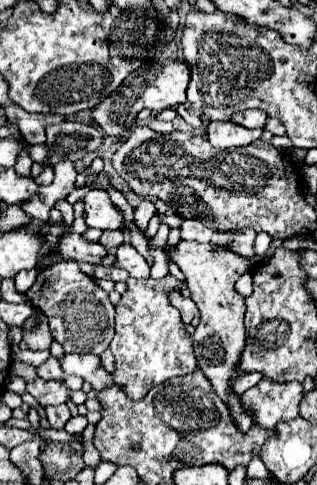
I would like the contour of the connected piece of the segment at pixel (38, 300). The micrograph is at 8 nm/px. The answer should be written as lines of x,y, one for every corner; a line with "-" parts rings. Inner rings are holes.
59,261
39,271
37,281
25,295
39,311
47,313
51,335
63,345
65,353
85,351
100,356
109,348
115,333
115,305
95,279
85,275
75,261

